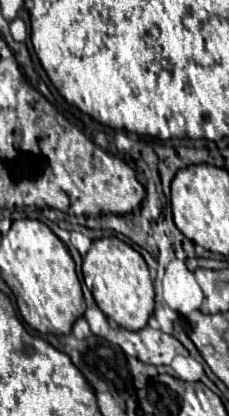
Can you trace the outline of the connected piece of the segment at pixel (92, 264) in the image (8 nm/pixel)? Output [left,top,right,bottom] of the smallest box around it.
[82,237,153,331]

